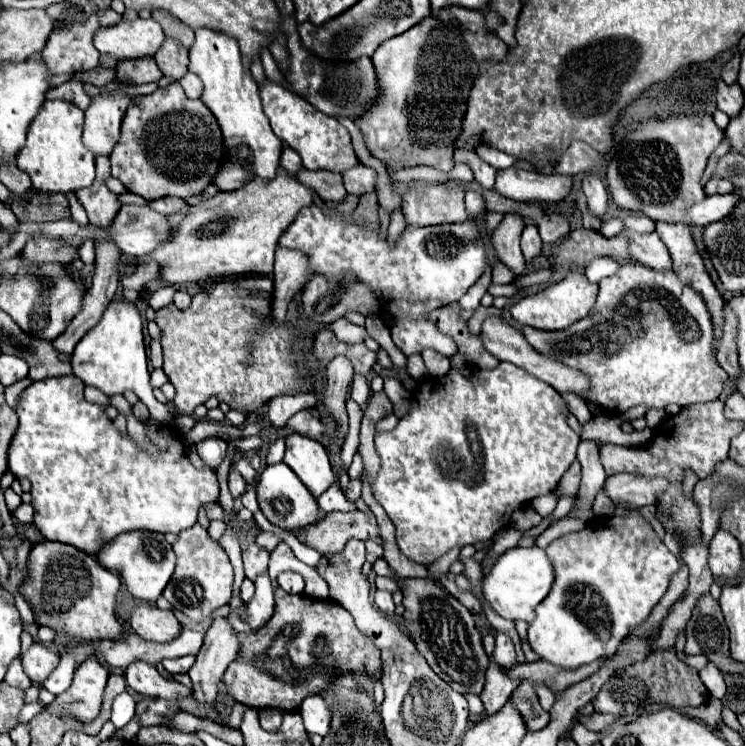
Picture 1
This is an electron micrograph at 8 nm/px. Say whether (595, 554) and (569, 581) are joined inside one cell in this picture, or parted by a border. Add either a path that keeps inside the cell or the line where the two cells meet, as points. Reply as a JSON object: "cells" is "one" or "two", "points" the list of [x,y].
{"cells":"one","points":[[598,564]]}

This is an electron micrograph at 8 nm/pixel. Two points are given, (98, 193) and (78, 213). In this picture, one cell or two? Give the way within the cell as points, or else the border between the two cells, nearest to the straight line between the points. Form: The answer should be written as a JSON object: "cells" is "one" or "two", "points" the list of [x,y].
{"cells":"two","points":[[75,192],[78,201],[86,209],[90,224]]}

